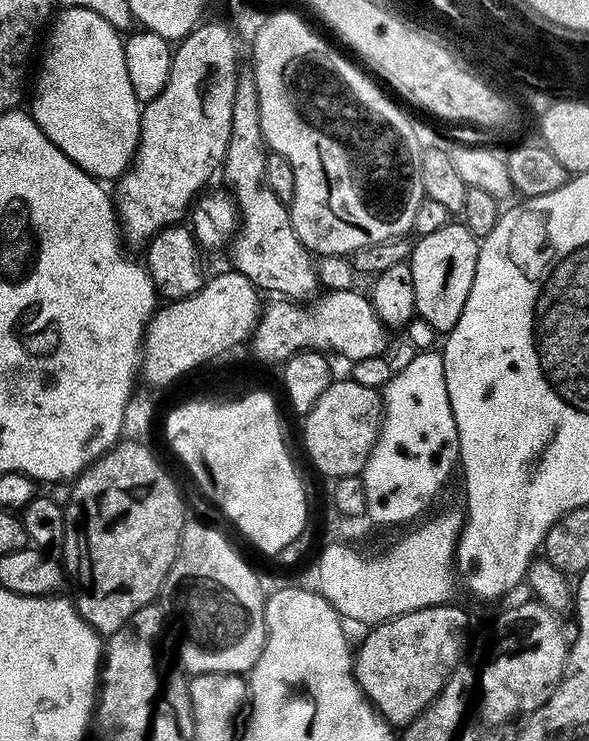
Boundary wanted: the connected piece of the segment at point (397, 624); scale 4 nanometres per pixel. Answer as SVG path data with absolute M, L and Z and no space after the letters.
M452 602L430 605L428 608L416 609L402 613L392 620L382 621L375 625L354 656L356 680L364 695L393 725L408 724L411 720L419 721L424 713L440 697L448 679L460 667L466 656L464 643L468 640L468 616Z

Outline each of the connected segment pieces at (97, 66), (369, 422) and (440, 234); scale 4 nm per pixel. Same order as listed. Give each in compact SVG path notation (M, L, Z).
M85 8L57 11L47 32L48 41L40 56L36 85L30 88L31 118L42 134L46 134L46 138L50 138L50 142L54 142L54 146L58 146L58 150L62 150L62 154L66 154L66 158L74 161L83 172L89 172L101 182L115 181L136 157L142 111L140 99L134 94L134 86L130 86L130 74L126 74L126 54L121 33L110 26L102 14L94 14L94 10Z
M350 378L333 379L303 417L304 448L312 464L327 478L360 476L384 421L381 393Z
M449 222L434 234L419 237L412 245L412 273L414 274L414 298L416 316L424 319L434 331L447 334L462 318L466 298L470 298L470 286L474 286L474 274L478 266L481 241L464 222Z

